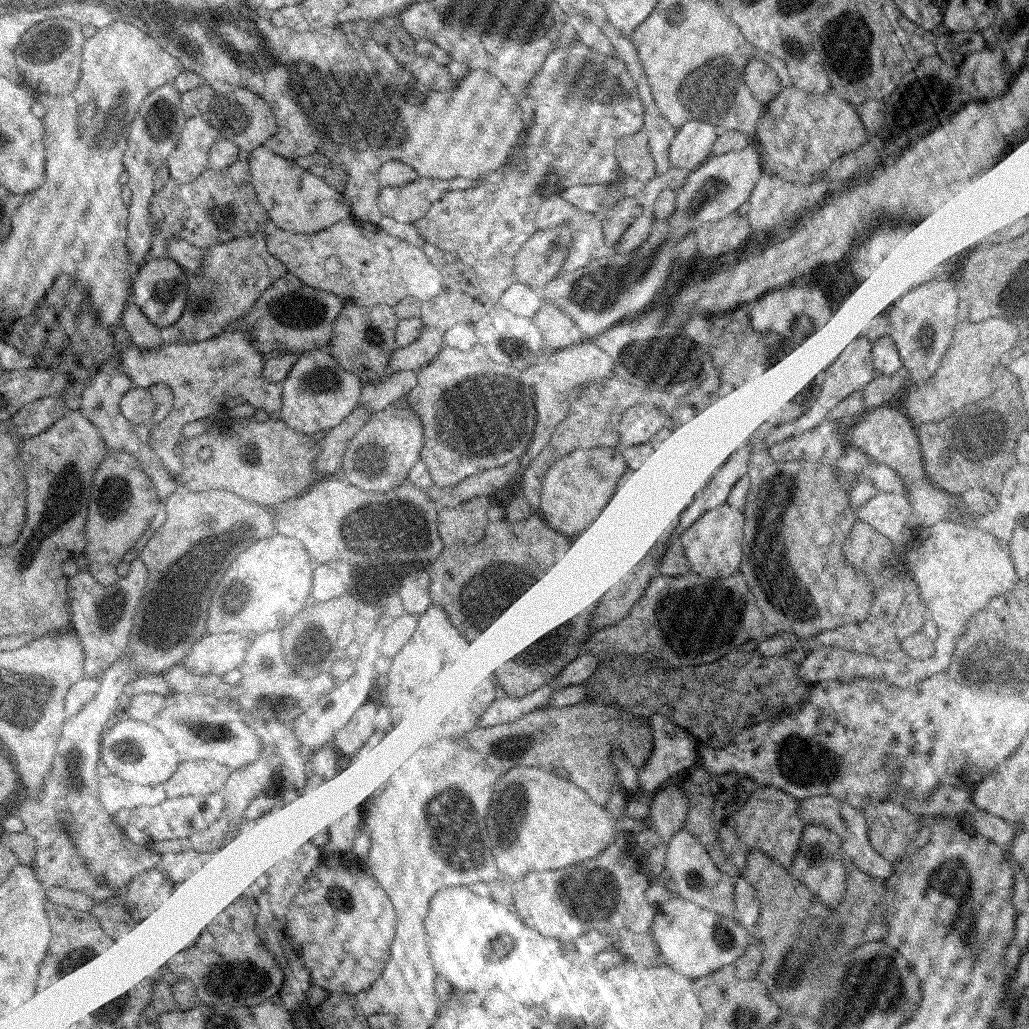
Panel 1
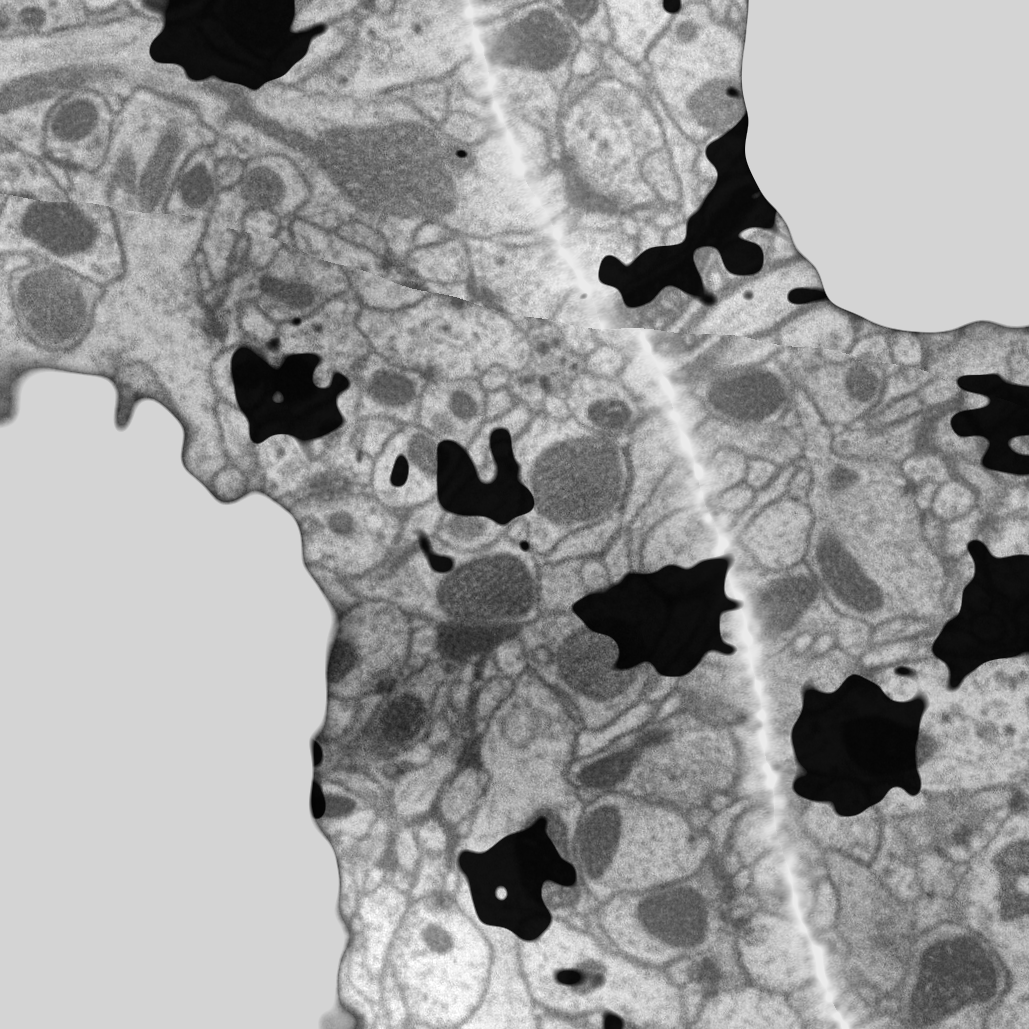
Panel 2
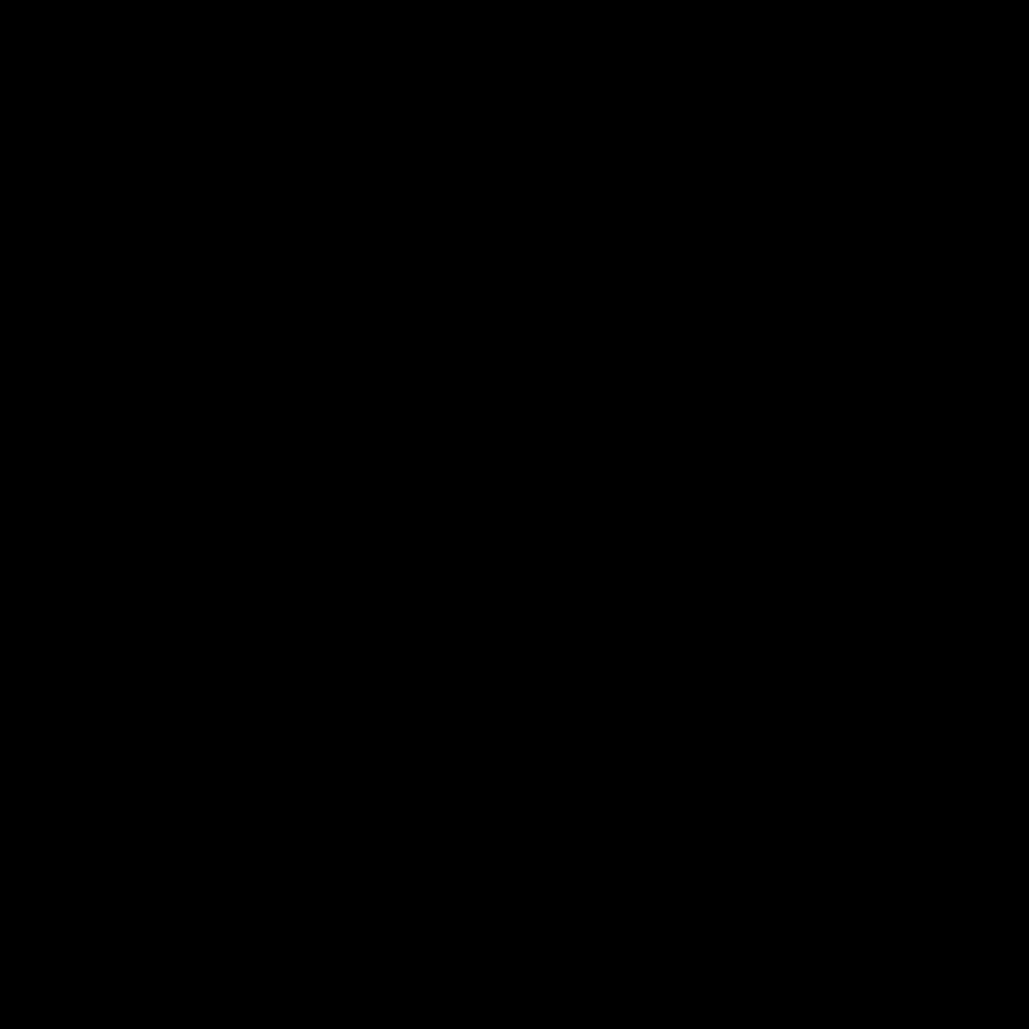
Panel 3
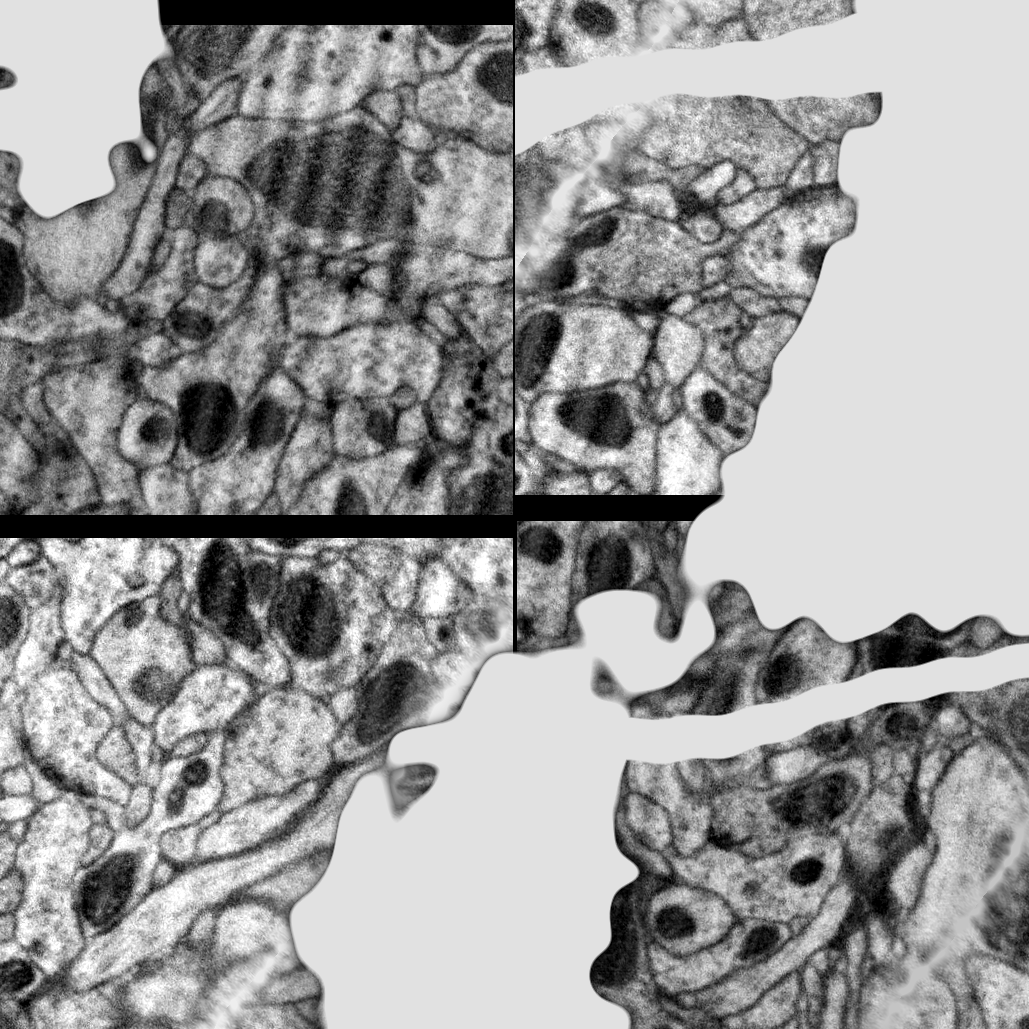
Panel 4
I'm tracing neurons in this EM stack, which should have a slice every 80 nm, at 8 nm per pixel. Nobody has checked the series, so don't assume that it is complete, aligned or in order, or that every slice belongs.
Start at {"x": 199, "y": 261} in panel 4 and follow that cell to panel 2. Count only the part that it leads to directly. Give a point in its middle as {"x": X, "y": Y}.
{"x": 260, "y": 225}

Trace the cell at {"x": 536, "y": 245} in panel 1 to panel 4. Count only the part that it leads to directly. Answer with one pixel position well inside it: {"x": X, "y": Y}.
{"x": 2, "y": 901}

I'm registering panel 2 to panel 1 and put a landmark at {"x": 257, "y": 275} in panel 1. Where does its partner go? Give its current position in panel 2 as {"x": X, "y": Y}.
{"x": 344, "y": 352}

